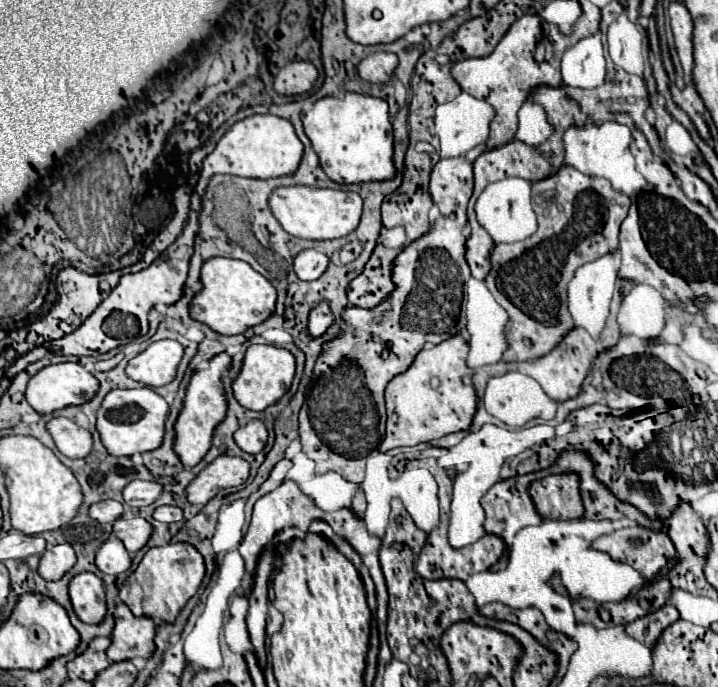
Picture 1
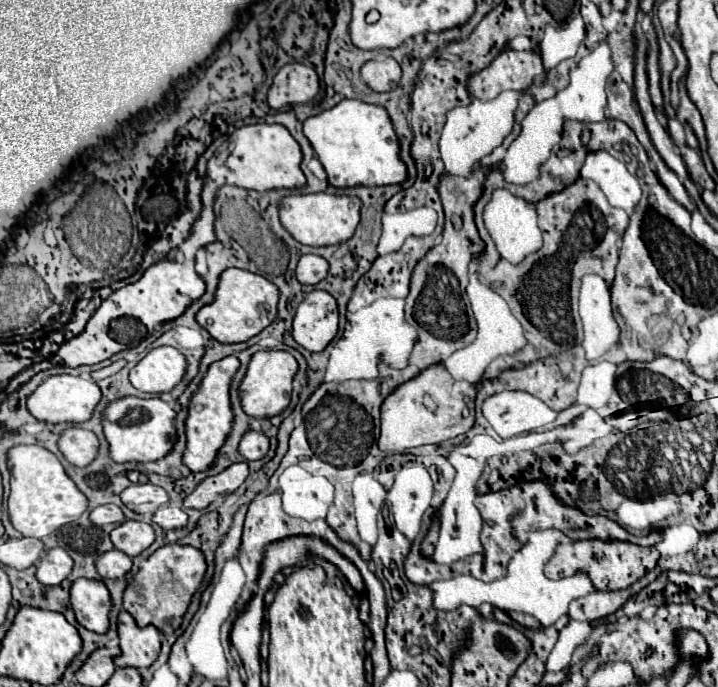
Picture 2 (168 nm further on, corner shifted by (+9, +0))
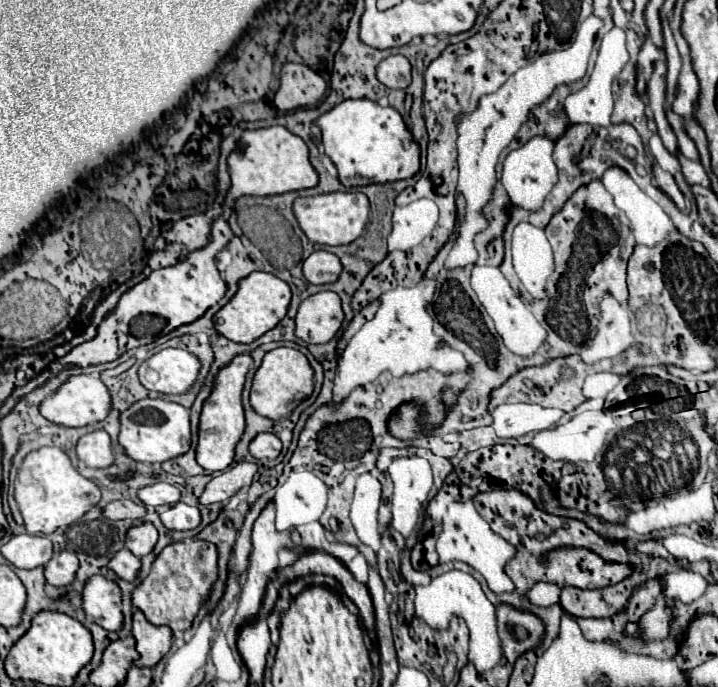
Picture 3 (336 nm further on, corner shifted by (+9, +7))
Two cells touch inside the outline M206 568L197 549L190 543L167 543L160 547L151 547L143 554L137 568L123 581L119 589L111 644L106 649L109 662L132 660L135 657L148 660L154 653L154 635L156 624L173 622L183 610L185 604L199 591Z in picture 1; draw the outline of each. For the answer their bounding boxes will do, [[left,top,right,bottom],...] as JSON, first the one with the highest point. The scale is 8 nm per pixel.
[[118,543,206,622],[106,601,157,662]]

